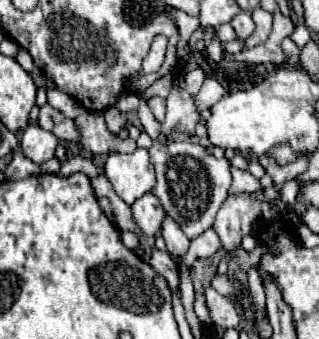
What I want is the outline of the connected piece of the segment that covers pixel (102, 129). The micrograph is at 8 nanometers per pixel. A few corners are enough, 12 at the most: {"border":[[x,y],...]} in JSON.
{"border":[[102,112],[76,118],[90,154],[132,154],[136,140],[108,130]]}

